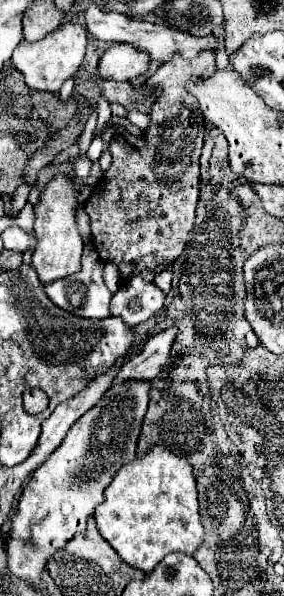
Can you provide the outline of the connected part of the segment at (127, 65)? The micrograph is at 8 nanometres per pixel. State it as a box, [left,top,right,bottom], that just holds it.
[97,44,147,80]

